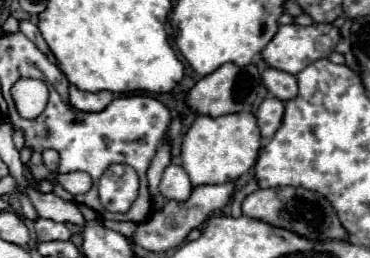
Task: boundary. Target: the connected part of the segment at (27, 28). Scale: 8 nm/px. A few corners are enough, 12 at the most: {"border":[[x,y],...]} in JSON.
{"border":[[20,21],[22,31],[40,51],[44,51],[52,63],[54,55],[48,51],[38,27],[30,21]]}

